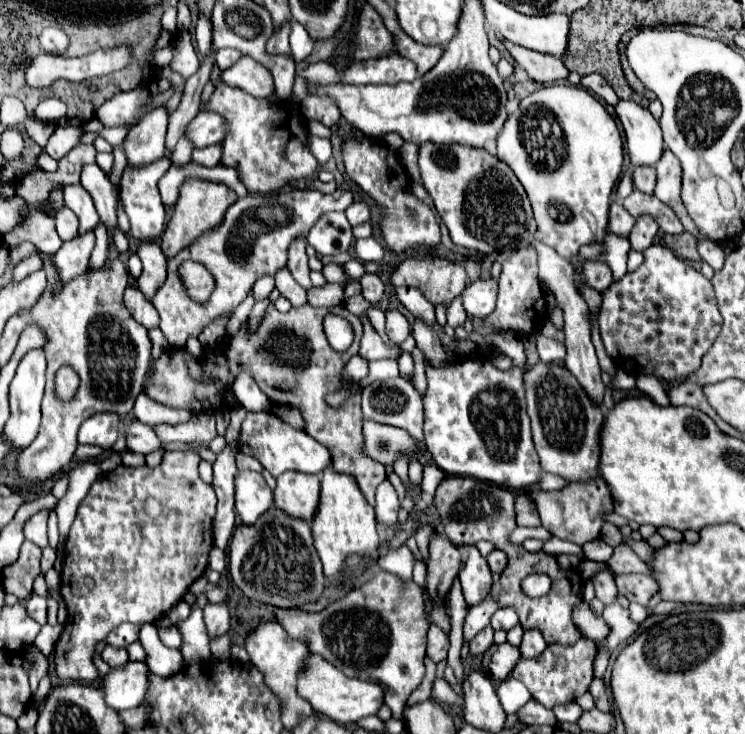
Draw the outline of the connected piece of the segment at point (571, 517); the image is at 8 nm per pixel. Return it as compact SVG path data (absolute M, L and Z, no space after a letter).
M584 480L584 482L570 482L566 488L558 490L558 492L544 492L542 488L530 488L528 494L532 496L542 526L554 534L556 538L574 542L578 546L592 542L596 538L600 538L600 528L604 524L602 514L612 512L612 496L608 492L608 486L604 484L604 480Z

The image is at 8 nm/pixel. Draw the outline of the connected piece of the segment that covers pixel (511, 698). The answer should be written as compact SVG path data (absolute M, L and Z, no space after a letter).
M506 678L504 682L501 682L497 689L497 695L502 708L506 710L506 714L518 712L532 698L528 688L514 678Z

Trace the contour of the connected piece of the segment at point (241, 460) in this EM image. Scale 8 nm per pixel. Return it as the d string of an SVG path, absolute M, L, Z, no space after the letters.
M239 451L236 453L236 466L239 471L242 471L242 469L250 469L258 473L263 472L263 467L260 462L256 460L256 458L253 456L245 455Z

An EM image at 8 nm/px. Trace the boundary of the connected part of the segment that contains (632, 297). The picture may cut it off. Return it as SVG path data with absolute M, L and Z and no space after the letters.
M652 244L642 254L644 264L602 294L598 316L602 342L618 368L676 382L700 368L702 356L720 334L722 316L716 308L710 280L692 264L676 258L662 244Z

